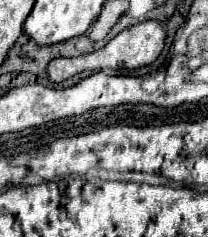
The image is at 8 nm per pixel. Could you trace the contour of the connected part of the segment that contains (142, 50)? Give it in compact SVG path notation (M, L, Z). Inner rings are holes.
M149 19L149 21L143 21L143 23L137 23L125 31L121 31L117 37L113 37L103 49L97 49L93 53L87 53L87 55L81 55L81 57L71 57L71 59L65 59L65 57L57 57L49 63L49 79L51 81L65 81L81 71L101 71L101 69L139 69L139 67L145 67L145 65L151 65L159 53L163 51L165 47L165 27L155 21L155 19Z

